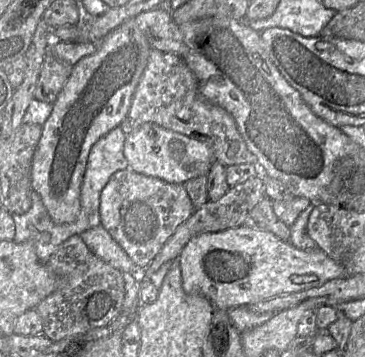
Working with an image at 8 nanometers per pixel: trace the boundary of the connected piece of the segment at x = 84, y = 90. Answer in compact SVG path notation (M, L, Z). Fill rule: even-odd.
M135 18L126 20L110 31L96 52L73 65L70 77L59 93L51 115L42 126L42 134L31 166L31 186L40 196L49 216L58 224L73 222L80 211L81 185L87 160L93 145L109 131L119 126L127 116L140 78L147 66L152 48Z

